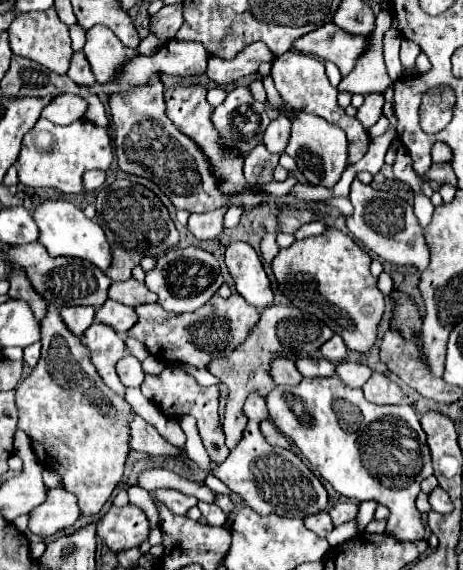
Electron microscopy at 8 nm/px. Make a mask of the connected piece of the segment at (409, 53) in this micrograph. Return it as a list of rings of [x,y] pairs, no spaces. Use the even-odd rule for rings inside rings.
[[[403,38],[402,41],[399,52],[401,64],[403,68],[411,70],[415,66],[416,58],[420,54],[421,49],[411,40]]]

